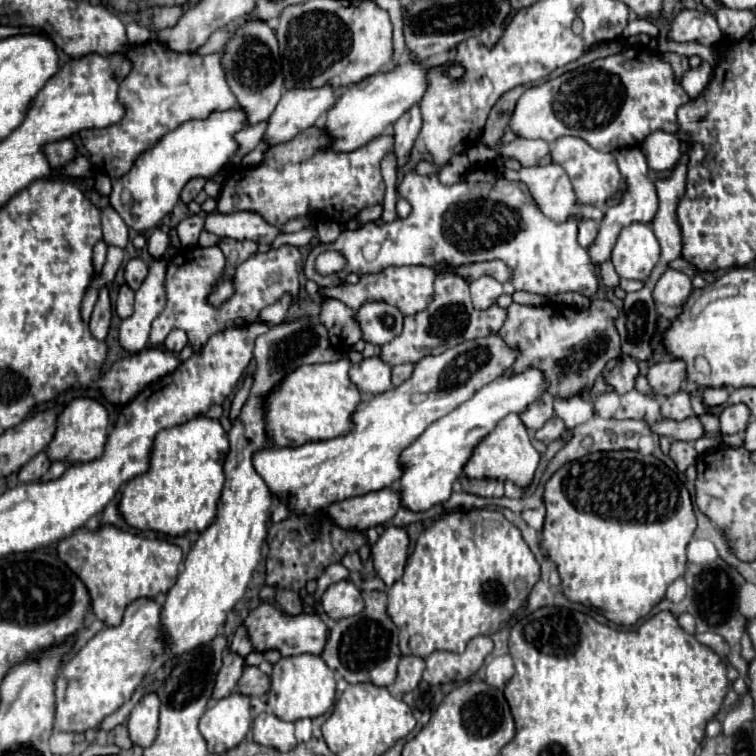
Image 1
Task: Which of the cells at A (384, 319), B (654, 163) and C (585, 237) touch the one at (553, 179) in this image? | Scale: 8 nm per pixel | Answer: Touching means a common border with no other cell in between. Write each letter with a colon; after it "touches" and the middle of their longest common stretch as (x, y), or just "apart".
A: apart
B: apart
C: touches (591, 219)

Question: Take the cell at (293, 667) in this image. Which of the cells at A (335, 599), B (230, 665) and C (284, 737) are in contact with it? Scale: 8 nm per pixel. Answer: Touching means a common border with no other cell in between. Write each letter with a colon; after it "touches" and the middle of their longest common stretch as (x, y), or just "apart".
A: apart
B: apart
C: touches (279, 717)

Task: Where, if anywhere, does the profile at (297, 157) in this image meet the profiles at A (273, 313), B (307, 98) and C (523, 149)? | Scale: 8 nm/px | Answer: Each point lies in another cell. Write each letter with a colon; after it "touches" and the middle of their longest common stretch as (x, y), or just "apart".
A: apart
B: touches (294, 136)
C: apart

